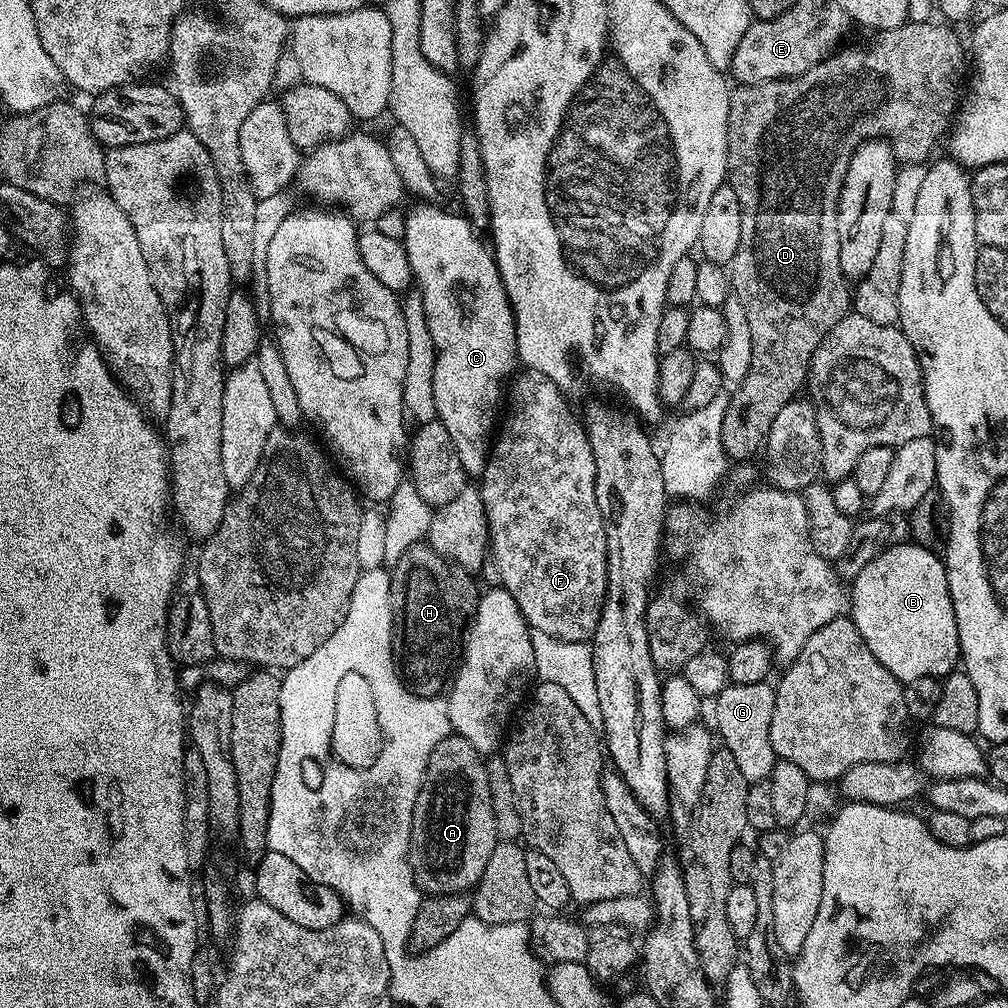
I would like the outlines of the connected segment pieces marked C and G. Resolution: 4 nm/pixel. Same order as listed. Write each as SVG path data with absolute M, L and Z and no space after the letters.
M436 202L413 204L413 208L409 207L406 212L406 234L402 243L406 258L410 258L415 287L422 294L430 338L434 338L436 357L430 370L432 404L436 407L434 416L442 422L442 426L446 426L446 431L454 442L454 450L458 450L458 459L462 461L465 477L479 478L488 461L490 445L494 440L493 432L506 396L506 385L518 368L516 319L496 265L496 257L491 247L476 237L477 229L468 217L459 211L447 212L446 209L439 208L441 205Z
M729 682L714 698L719 743L730 750L730 754L734 754L738 770L742 770L742 778L749 782L767 780L778 759L774 754L774 746L770 746L770 718L774 718L775 697L776 689L768 682L754 686Z

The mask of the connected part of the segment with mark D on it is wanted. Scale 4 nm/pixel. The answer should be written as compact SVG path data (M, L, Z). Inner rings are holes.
M928 20L909 22L898 26L894 30L879 33L868 44L868 48L850 48L837 51L828 59L810 66L797 76L785 80L771 80L757 84L737 83L728 94L728 174L726 183L732 187L734 194L738 194L738 206L742 206L742 242L738 242L738 254L734 254L730 265L730 288L742 302L746 310L746 318L750 322L750 338L754 342L754 354L750 358L750 370L740 384L735 385L734 391L728 396L726 418L722 418L722 446L729 461L748 462L753 459L756 451L765 447L770 426L774 426L774 417L782 411L782 406L790 402L797 395L796 392L805 387L808 378L808 368L812 365L814 350L826 338L832 327L850 312L850 284L842 274L842 262L838 258L838 202L840 191L846 178L846 170L850 166L850 158L856 153L859 144L866 140L887 140L892 153L901 165L924 164L927 156L936 148L936 143L949 131L955 117L958 101L962 96L962 81L966 76L966 48L960 45L956 37L955 27L947 23L931 24Z

